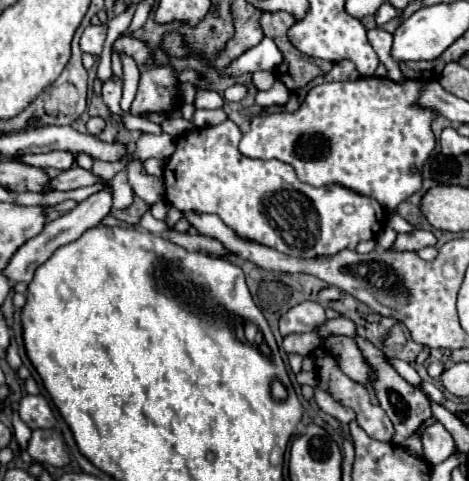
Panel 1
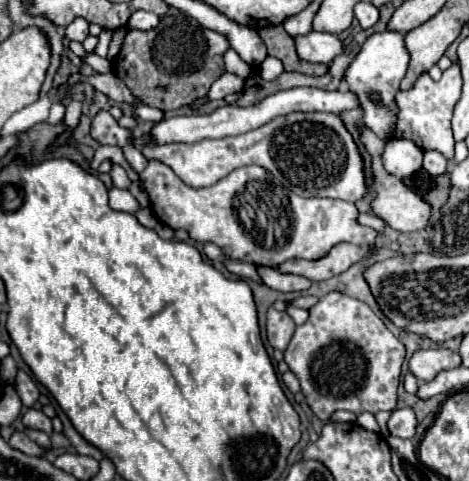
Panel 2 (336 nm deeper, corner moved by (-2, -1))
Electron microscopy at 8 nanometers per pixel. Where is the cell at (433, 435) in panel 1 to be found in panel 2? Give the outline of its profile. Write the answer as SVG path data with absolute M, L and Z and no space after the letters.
M396 408L388 420L388 430L398 438L412 438L416 432L416 416L412 408Z

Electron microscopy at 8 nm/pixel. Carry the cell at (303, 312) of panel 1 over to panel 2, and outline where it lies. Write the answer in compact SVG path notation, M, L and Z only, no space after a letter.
M274 308L268 310L266 314L266 338L272 348L284 350L294 334L294 322L286 312L278 312Z

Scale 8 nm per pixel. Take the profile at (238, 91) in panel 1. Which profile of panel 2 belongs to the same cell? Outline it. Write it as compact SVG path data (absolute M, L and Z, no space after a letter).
M226 72L226 74L222 74L222 76L212 84L212 88L210 88L210 92L208 92L208 98L210 98L210 100L220 100L220 98L224 98L224 96L228 96L228 94L240 92L242 86L244 86L244 80L242 80L240 76Z

